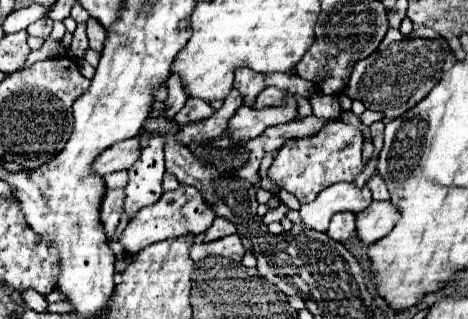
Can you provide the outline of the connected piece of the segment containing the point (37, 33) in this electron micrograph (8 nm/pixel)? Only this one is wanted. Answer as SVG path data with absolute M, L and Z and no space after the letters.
M39 19L35 23L27 27L27 32L33 37L39 37L39 39L47 39L51 33L51 27L53 27L53 19Z

